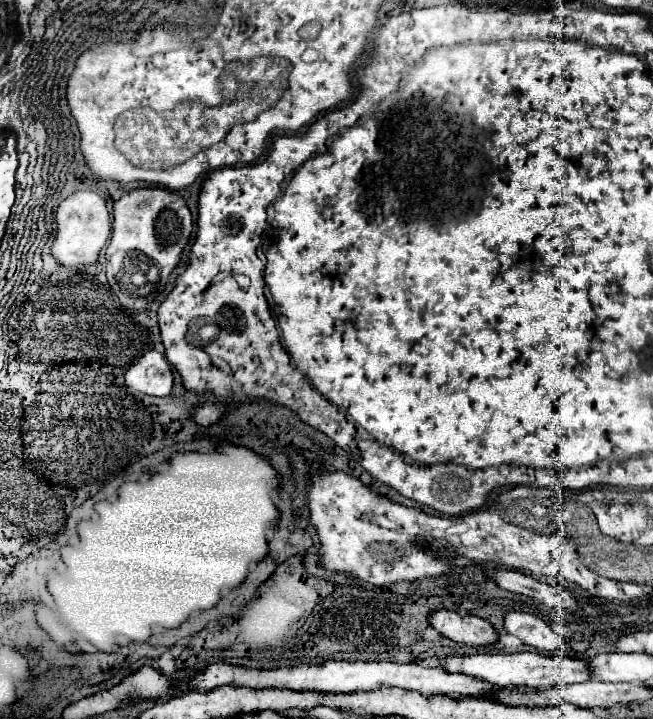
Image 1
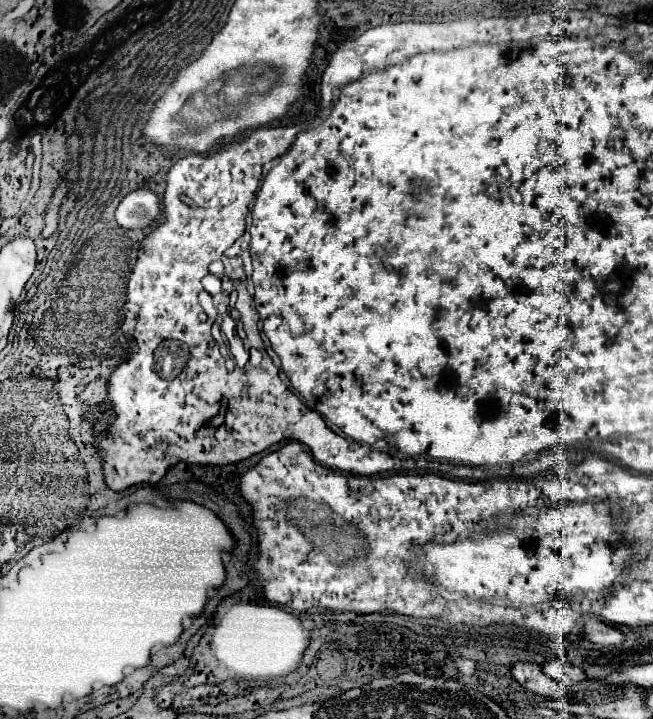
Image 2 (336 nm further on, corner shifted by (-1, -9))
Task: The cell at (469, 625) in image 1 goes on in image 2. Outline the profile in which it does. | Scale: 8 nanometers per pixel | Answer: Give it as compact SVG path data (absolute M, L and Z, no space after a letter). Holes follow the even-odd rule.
M514 663L512 665L512 677L522 685L526 687L528 691L532 691L534 695L544 695L544 697L552 697L552 699L560 699L564 697L564 689L552 681L550 677L546 677L540 669L540 665L536 663Z

